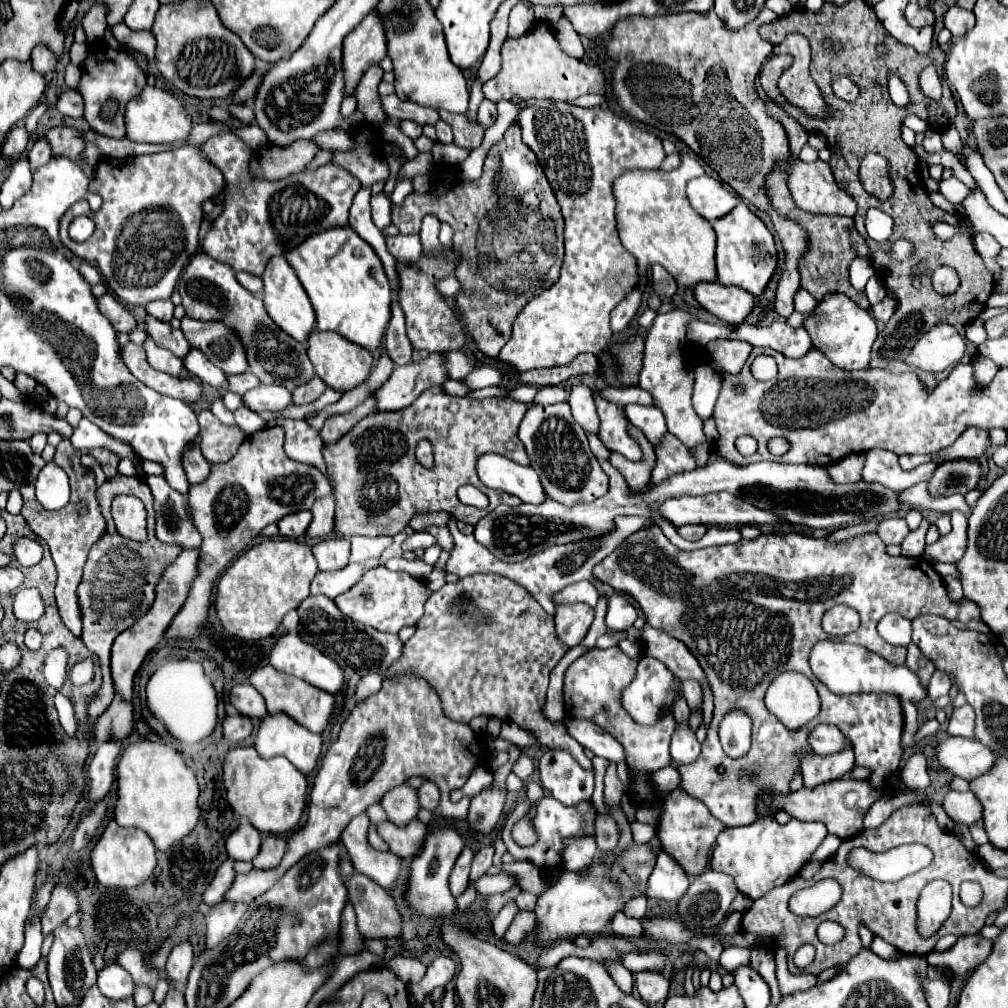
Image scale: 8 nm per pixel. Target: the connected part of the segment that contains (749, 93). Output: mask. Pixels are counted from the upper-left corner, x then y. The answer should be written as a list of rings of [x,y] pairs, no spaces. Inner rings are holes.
[[[714,9],[710,13],[676,13],[670,17],[628,17],[620,19],[618,25],[610,33],[610,41],[606,41],[606,53],[616,59],[616,69],[612,71],[612,95],[620,109],[628,113],[632,119],[652,125],[660,131],[676,135],[684,141],[700,159],[704,159],[722,181],[726,181],[742,199],[748,199],[750,205],[766,211],[776,225],[776,233],[782,241],[784,249],[784,269],[776,287],[774,311],[782,317],[788,317],[794,311],[794,293],[800,289],[800,273],[798,259],[806,251],[806,233],[800,225],[794,225],[788,219],[782,219],[776,211],[770,209],[764,189],[764,177],[774,169],[774,161],[778,157],[784,159],[788,155],[786,133],[776,119],[764,111],[764,101],[758,97],[754,89],[754,79],[760,71],[762,61],[772,53],[772,43],[764,41],[758,35],[758,27],[766,21],[774,21],[776,15],[768,9],[758,13],[758,19],[750,21],[742,29],[726,29],[720,17],[714,17]]]

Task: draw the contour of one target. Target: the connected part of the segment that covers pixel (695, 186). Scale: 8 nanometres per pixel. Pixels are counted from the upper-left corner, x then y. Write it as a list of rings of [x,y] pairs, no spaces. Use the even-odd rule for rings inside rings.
[[[710,175],[690,179],[686,193],[694,211],[698,211],[708,221],[716,221],[738,205],[736,193],[722,181],[712,179]]]

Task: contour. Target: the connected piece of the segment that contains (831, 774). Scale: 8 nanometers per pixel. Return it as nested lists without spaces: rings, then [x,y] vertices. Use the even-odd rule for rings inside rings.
[[[846,743],[842,751],[832,753],[832,755],[816,755],[814,751],[804,753],[800,767],[804,773],[806,787],[816,787],[820,783],[838,779],[838,777],[850,773],[854,767],[852,747],[848,747],[848,743]]]

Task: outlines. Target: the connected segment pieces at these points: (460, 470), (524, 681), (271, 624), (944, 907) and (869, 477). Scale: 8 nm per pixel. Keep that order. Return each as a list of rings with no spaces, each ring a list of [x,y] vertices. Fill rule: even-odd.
[[[430,387],[426,393],[420,393],[418,401],[408,405],[408,409],[400,409],[398,413],[370,413],[336,443],[326,443],[322,447],[328,477],[336,485],[334,533],[338,537],[394,537],[406,529],[416,513],[430,511],[446,511],[458,521],[476,525],[478,519],[486,517],[500,503],[512,507],[520,505],[522,501],[518,497],[488,489],[480,483],[476,475],[476,459],[486,451],[494,451],[520,465],[529,466],[530,459],[518,438],[518,425],[526,409],[524,403],[512,399],[488,397],[482,401],[470,401],[466,397],[448,397],[440,387]],[[418,439],[428,439],[434,445],[434,467],[430,469],[422,467],[414,457]],[[508,441],[516,444],[514,451],[506,450]],[[464,483],[472,483],[488,495],[488,509],[474,509],[458,501],[456,489]]]
[[[470,575],[458,583],[446,583],[428,597],[424,615],[416,623],[416,633],[404,643],[402,657],[386,671],[386,675],[414,671],[436,689],[450,719],[470,723],[474,717],[486,715],[514,721],[520,727],[534,731],[542,747],[566,749],[584,769],[593,771],[592,761],[584,755],[582,745],[578,745],[578,741],[566,733],[564,725],[550,723],[540,713],[540,707],[546,699],[548,675],[566,655],[566,651],[566,645],[558,641],[554,617],[548,615],[522,585],[502,575]]]
[[[264,539],[238,555],[216,581],[214,609],[222,627],[240,639],[270,637],[282,617],[310,595],[310,581],[318,573],[312,549],[296,539]]]
[[[943,880],[930,882],[921,891],[917,911],[920,915],[920,929],[924,935],[932,935],[952,911],[951,886]]]
[[[872,449],[866,455],[862,475],[868,483],[880,483],[900,493],[916,483],[928,481],[936,467],[935,463],[929,462],[919,465],[914,471],[902,471],[898,465],[898,455],[884,449]]]

